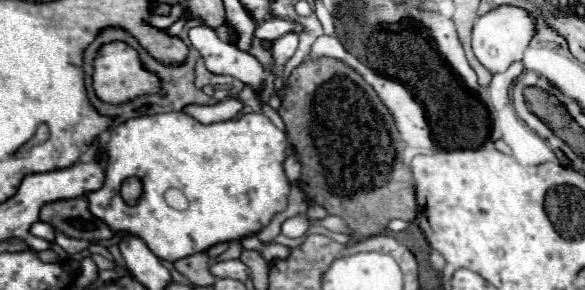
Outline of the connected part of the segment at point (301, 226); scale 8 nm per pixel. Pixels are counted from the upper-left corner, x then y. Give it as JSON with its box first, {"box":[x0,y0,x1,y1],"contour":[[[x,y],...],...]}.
{"box":[281,214,309,238],"contour":[[[299,214],[299,216],[293,216],[289,220],[283,222],[283,228],[281,232],[289,238],[301,238],[309,228],[309,222],[307,222],[307,216],[305,214]]]}

